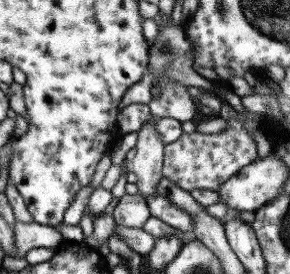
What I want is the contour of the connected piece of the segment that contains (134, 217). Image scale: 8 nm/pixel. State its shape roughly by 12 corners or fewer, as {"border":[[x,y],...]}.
{"border":[[125,193],[111,214],[116,224],[143,228],[150,217],[146,197]]}

